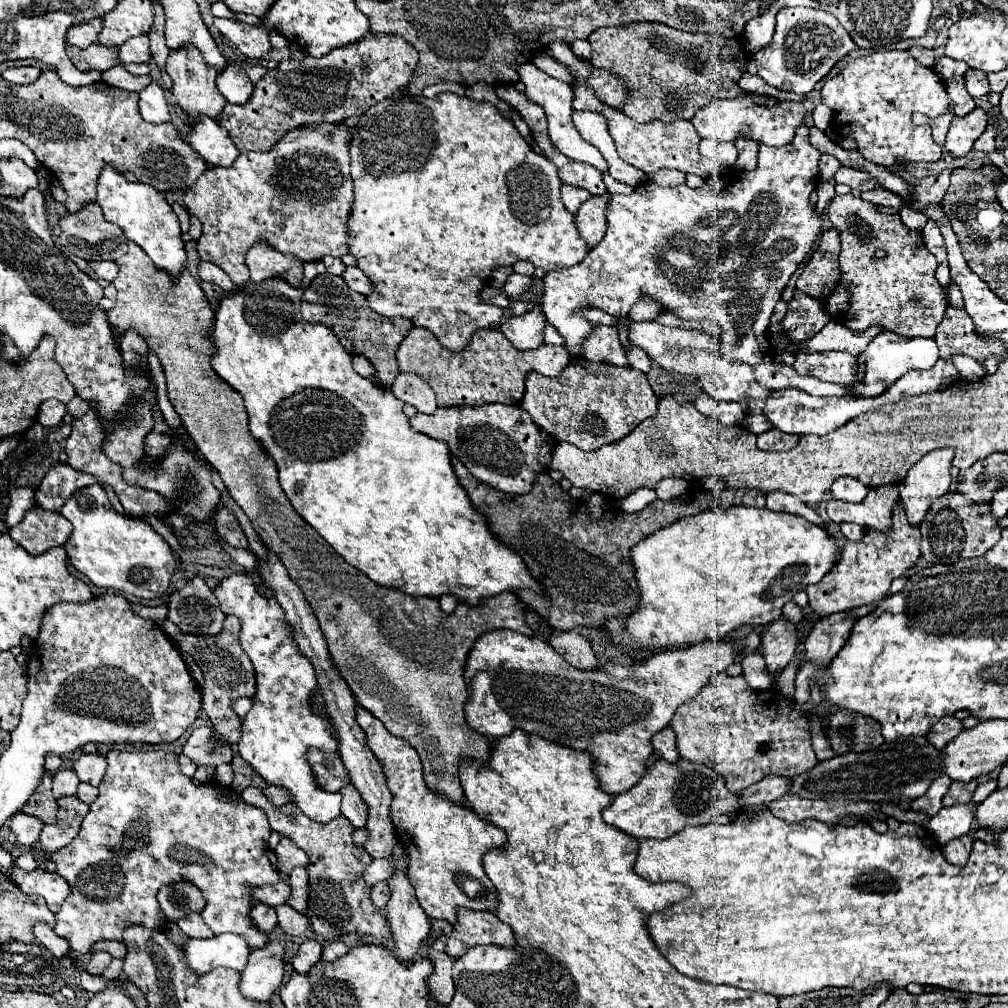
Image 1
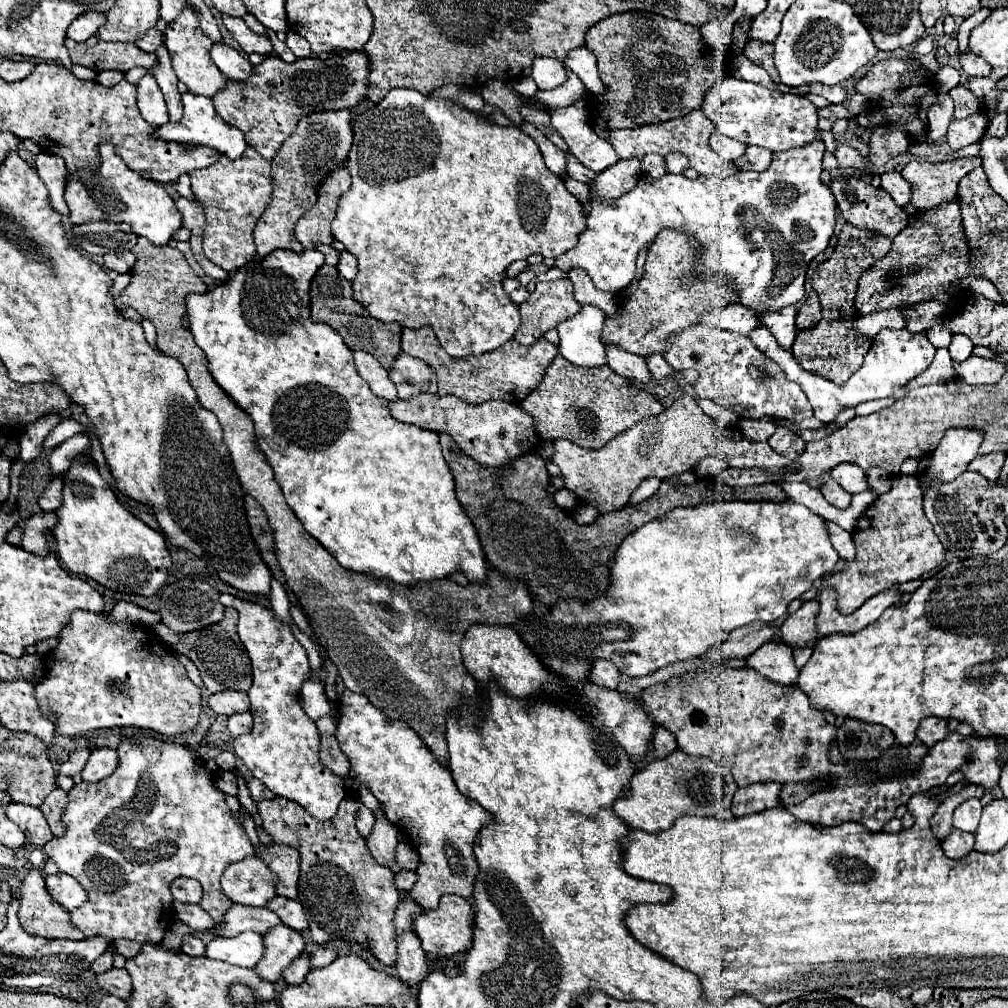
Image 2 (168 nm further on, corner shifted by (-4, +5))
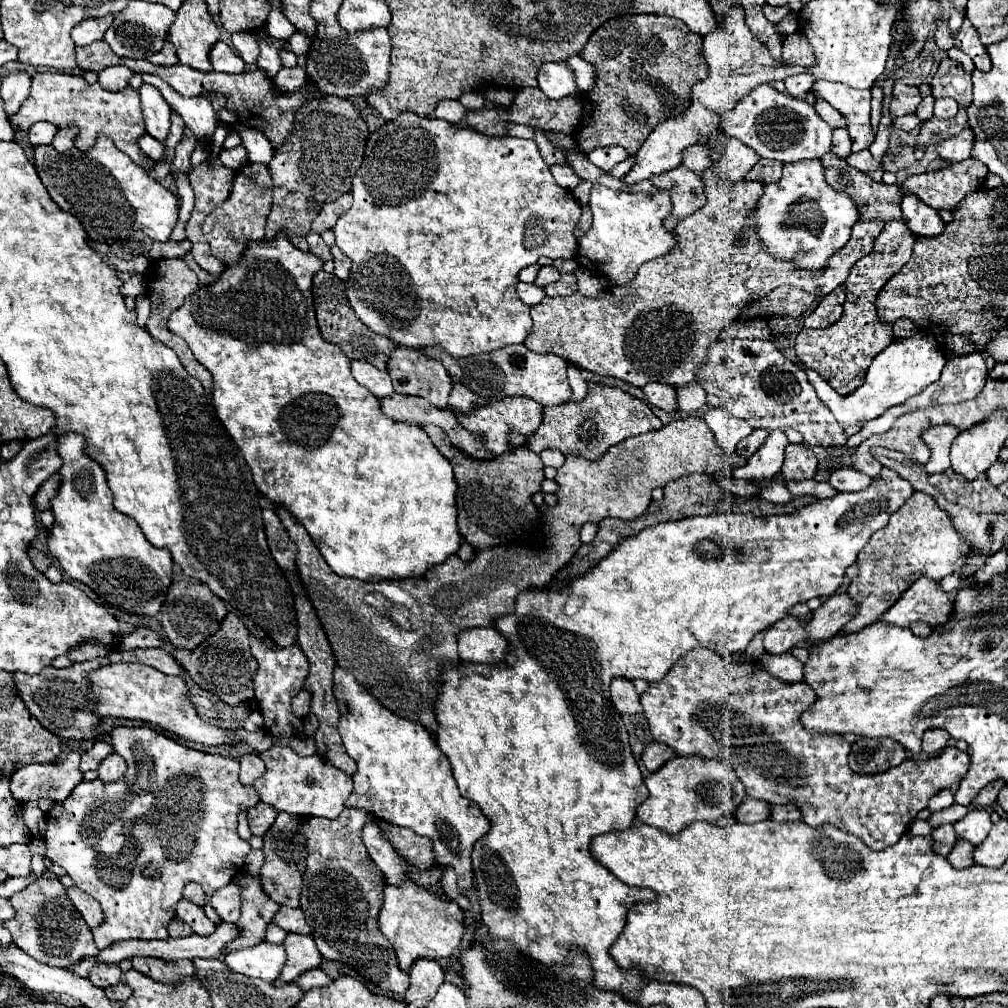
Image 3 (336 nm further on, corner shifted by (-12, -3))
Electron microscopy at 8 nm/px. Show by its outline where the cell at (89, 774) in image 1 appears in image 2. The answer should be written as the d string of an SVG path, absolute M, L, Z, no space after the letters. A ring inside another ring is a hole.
M97 748L91 752L81 778L83 782L99 782L107 776L111 776L117 768L117 752L111 748Z

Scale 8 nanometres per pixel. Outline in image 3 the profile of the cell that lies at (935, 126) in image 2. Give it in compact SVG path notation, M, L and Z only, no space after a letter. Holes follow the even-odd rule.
M953 98L935 100L935 116L937 118L951 118L955 114L957 114L957 102Z

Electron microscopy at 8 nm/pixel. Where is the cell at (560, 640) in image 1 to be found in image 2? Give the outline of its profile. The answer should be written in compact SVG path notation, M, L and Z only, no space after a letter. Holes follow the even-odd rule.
M599 658L591 666L591 680L595 684L599 684L599 686L617 688L617 684L619 684L619 670L617 670L617 666L613 662Z

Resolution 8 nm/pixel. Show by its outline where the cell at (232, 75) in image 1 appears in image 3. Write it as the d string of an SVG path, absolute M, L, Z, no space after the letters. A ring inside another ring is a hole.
M221 40L211 46L209 62L211 62L213 70L217 70L217 72L227 72L227 74L245 72L243 60L225 42L221 42Z

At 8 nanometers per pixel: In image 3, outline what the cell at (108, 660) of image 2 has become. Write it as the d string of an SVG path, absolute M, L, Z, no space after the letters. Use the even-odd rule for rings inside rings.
M109 664L103 668L97 668L89 674L91 678L91 692L97 704L97 714L101 718L131 718L131 720L143 720L161 726L163 730L175 732L185 740L207 744L207 746L239 746L241 738L231 736L231 730L217 728L213 724L203 722L193 704L185 698L187 686L179 676L167 676L151 666L145 664Z

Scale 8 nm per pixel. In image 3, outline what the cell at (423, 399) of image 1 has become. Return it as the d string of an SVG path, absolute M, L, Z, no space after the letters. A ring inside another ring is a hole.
M397 348L395 354L389 356L387 360L387 372L393 380L393 388L399 394L409 394L409 396L421 396L427 402L431 402L435 408L447 408L449 406L449 392L451 392L451 378L443 364L439 360L427 358L421 350L411 350L411 348Z

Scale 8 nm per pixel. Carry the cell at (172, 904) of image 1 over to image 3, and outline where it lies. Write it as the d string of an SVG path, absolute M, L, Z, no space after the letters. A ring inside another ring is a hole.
M189 882L189 884L185 886L183 898L191 900L191 902L197 904L197 906L205 906L205 892L203 892L203 888L201 888L197 882Z

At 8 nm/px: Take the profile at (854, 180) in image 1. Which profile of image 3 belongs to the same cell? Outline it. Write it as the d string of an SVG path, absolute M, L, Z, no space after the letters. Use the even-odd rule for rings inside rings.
M833 128L833 144L831 144L831 152L837 154L839 158L847 158L851 154L851 138L847 128Z

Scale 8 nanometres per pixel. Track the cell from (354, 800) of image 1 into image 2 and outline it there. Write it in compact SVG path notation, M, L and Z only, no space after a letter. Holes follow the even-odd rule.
M361 804L361 808L357 810L357 830L359 830L359 834L361 834L363 838L367 838L367 834L371 832L373 822L375 822L373 812L371 812L367 806Z

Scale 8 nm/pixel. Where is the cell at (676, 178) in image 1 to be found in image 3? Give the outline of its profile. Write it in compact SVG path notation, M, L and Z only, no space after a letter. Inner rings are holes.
M695 144L695 146L691 146L691 148L687 148L687 150L683 152L683 164L685 164L689 170L701 174L707 166L711 166L711 150L709 150L707 146Z

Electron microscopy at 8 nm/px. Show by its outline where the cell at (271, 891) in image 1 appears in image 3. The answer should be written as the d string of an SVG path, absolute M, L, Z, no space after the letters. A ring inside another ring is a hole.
M233 880L231 884L219 888L211 900L211 908L217 912L221 922L237 922L239 920L239 886Z

